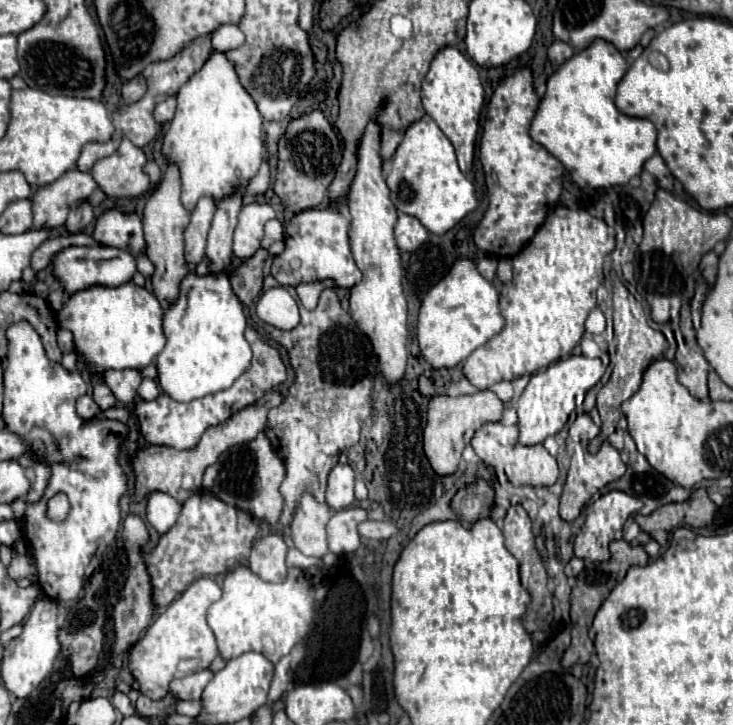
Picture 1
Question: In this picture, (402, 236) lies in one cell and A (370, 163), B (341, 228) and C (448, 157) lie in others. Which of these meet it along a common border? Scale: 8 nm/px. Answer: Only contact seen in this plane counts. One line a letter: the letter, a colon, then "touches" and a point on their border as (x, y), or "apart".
A: touches (394, 235)
B: apart
C: touches (417, 219)

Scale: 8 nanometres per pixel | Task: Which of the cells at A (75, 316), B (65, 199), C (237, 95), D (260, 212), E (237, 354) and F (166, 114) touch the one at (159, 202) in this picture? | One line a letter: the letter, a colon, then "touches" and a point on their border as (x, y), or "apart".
A: touches (157, 298)
B: apart
C: touches (180, 184)
D: apart
E: touches (177, 292)
F: apart

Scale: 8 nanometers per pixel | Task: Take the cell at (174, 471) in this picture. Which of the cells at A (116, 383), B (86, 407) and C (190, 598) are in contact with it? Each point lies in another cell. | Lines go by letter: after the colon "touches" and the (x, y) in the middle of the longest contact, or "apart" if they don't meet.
A: apart
B: apart
C: apart

